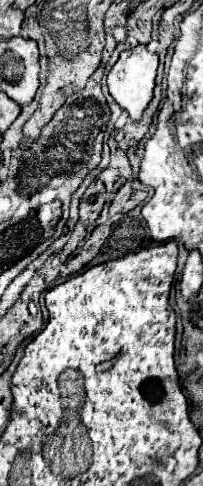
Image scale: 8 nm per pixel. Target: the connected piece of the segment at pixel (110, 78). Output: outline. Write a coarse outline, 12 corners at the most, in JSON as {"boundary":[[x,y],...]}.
{"boundary":[[122,51],[106,75],[110,95],[132,121],[152,99],[158,55]]}

